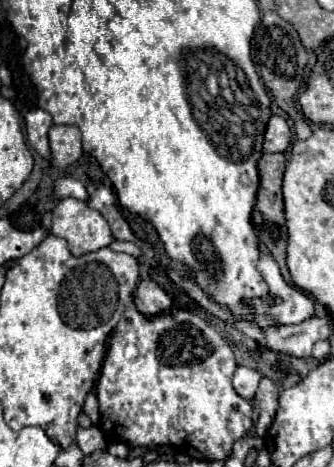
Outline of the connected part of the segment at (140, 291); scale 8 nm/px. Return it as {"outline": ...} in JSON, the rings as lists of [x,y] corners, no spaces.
{"outline":[[[143,278],[135,292],[133,292],[133,300],[137,304],[137,308],[147,314],[147,316],[155,316],[159,312],[165,312],[171,308],[171,298],[159,288],[159,284],[151,278]]]}

